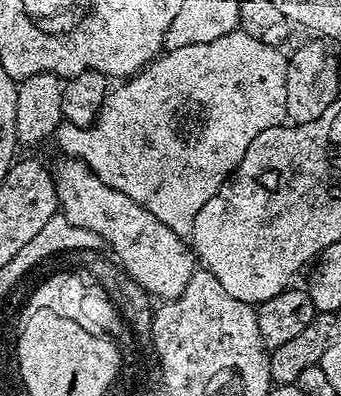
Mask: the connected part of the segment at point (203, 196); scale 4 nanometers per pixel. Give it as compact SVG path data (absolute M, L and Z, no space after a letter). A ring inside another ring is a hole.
M236 30L219 38L213 38L211 41L211 84L203 92L187 96L186 100L179 100L177 106L167 104L165 108L155 108L151 104L147 108L141 108L141 82L137 82L133 78L128 79L126 82L120 83L123 85L116 92L115 89L108 91L107 99L104 100L94 124L86 126L68 122L60 124L57 133L59 148L63 151L60 153L70 154L77 160L84 160L93 170L93 174L97 174L97 178L101 178L101 182L113 186L113 190L121 190L121 194L129 194L129 198L133 198L133 202L140 203L145 210L149 210L149 213L169 226L174 234L189 238L193 234L193 222L197 222L197 214L201 214L201 206L205 206L205 202L209 202L209 198L213 198L213 194L217 194L219 187L227 183L227 177L235 171L235 167L241 162L241 158L245 158L245 150L249 150L249 142L253 142L253 138L257 138L257 134L261 134L261 130L282 124L288 119L285 100L288 57L284 54L282 56L279 52L282 51L276 45L261 42L261 38L253 38L253 34L242 30ZM205 114L209 114L209 116L215 114L219 120L203 120L201 116L205 116Z

